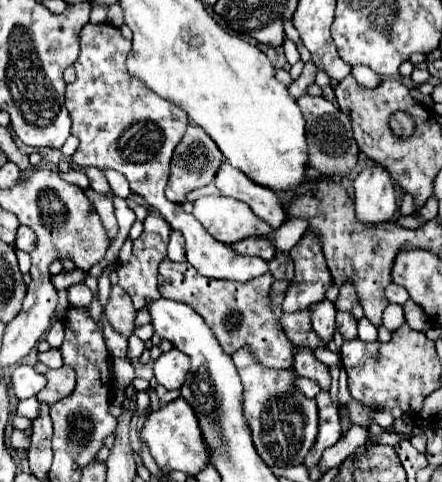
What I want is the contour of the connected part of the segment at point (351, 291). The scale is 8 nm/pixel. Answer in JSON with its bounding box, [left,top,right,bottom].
[335,283,363,319]

